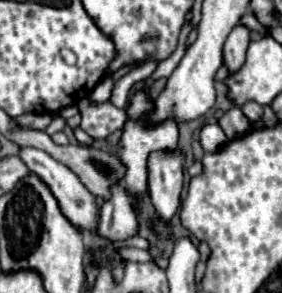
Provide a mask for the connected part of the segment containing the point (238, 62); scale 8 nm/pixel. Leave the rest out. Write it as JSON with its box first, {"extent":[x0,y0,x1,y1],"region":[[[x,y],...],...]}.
{"extent":[224,27,250,77],"region":[[[236,27],[226,43],[224,43],[224,65],[228,69],[228,77],[238,73],[246,59],[246,49],[250,43],[250,31],[246,27]]]}

